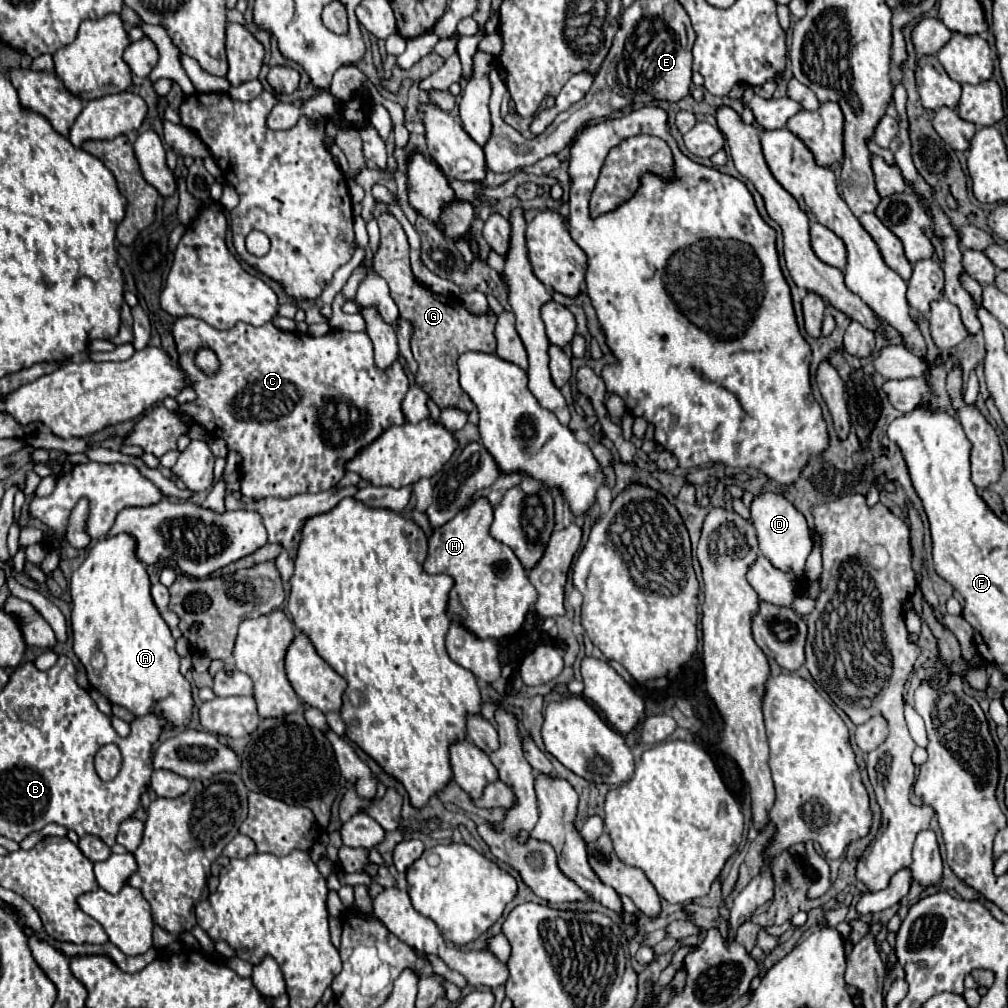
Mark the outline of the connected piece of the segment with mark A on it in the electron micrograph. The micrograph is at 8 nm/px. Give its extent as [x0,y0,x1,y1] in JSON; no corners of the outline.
[71,532,193,726]

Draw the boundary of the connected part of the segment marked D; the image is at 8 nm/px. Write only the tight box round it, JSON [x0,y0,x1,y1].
[751,494,813,582]

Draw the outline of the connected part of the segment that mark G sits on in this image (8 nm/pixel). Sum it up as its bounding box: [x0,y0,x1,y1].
[373,212,497,412]

